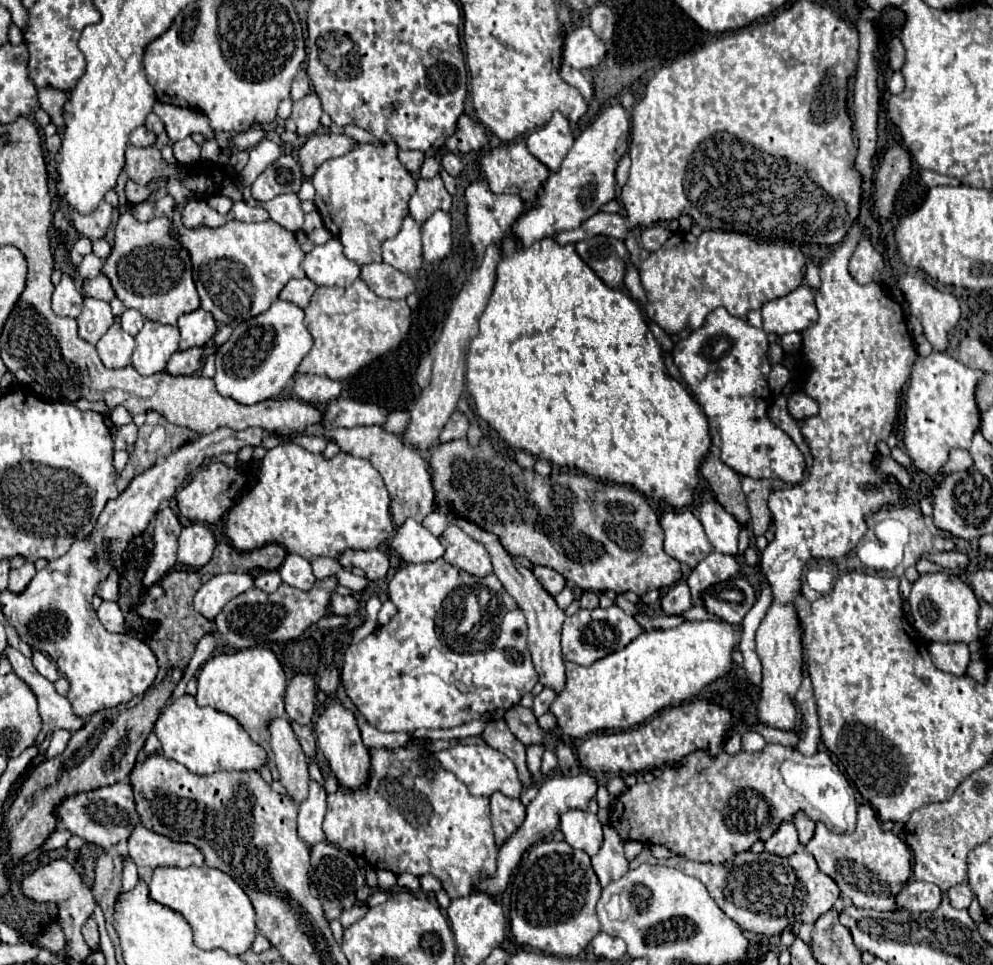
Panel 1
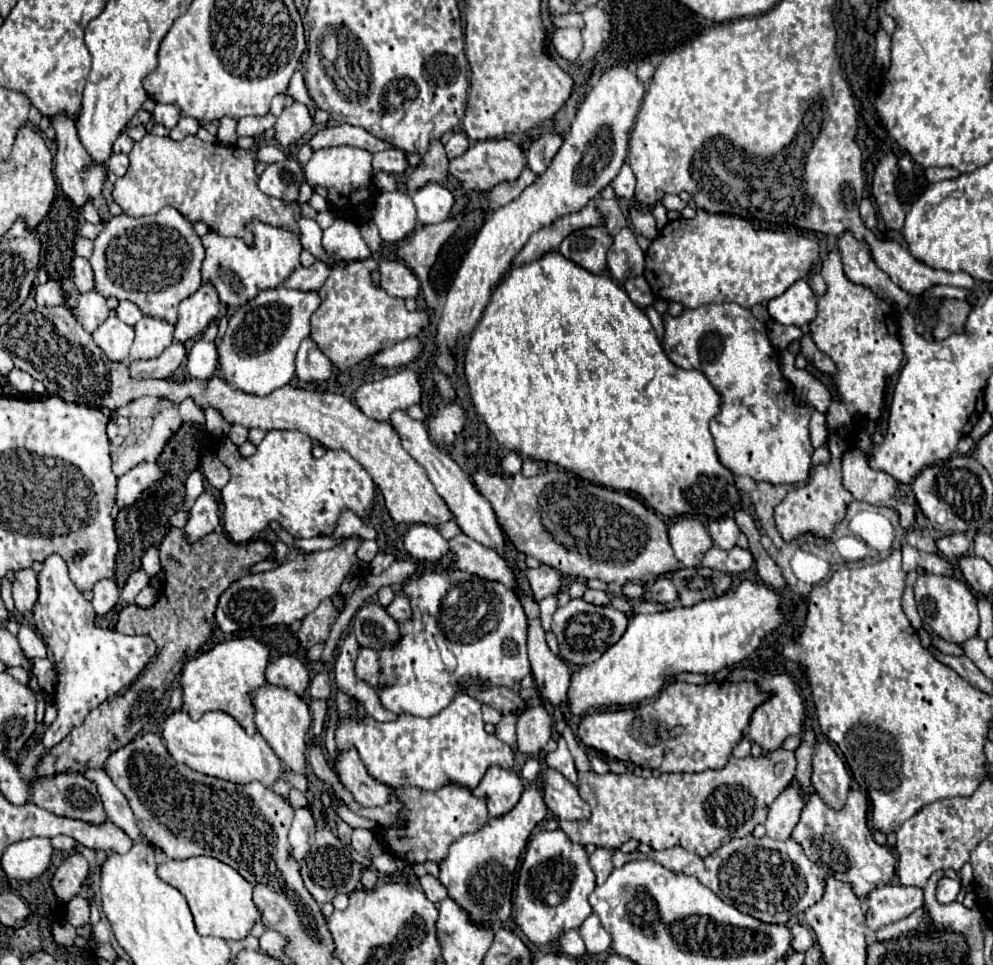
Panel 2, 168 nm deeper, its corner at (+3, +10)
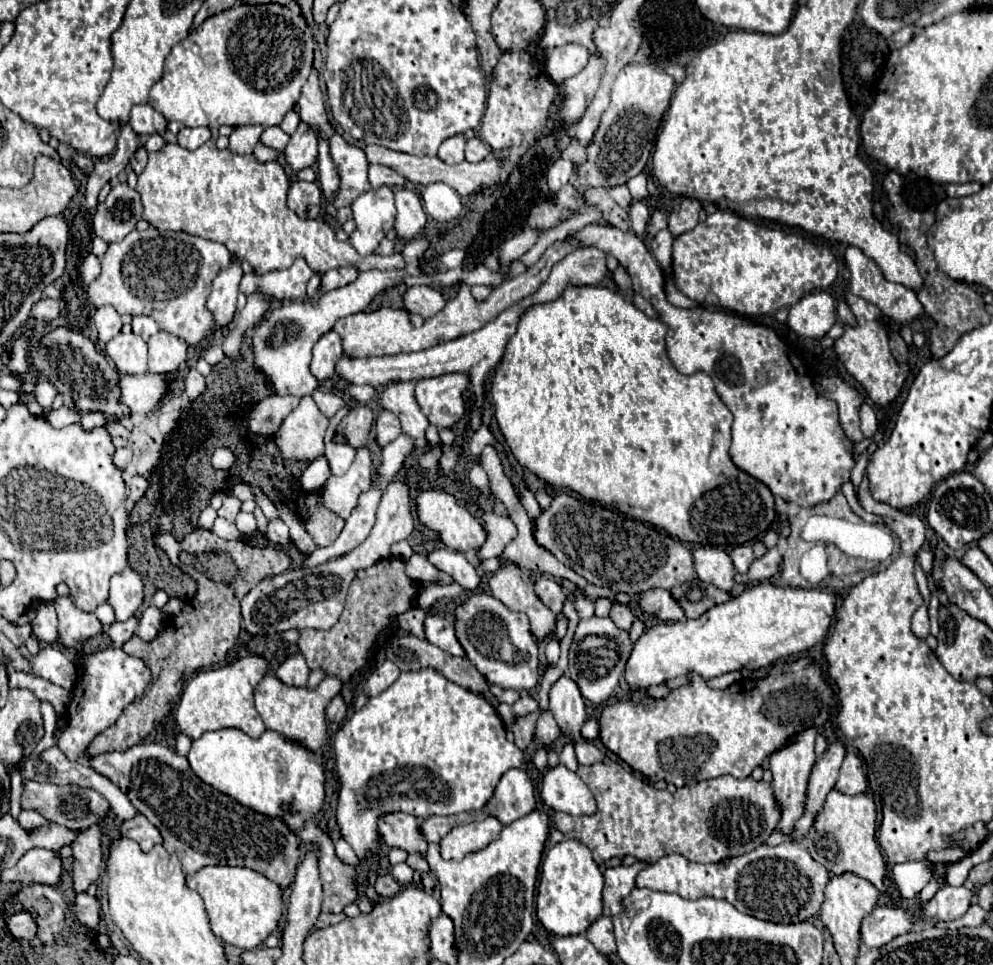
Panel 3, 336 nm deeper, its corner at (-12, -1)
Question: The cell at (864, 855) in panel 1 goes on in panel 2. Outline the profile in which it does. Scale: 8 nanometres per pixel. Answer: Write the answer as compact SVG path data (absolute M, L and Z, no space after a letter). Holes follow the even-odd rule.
M851 790L843 810L831 810L813 792L809 802L801 812L801 820L793 830L793 840L797 840L807 858L821 866L829 876L853 886L855 896L865 898L873 888L885 886L895 876L895 854L889 846L877 844L867 826L867 798L859 790Z

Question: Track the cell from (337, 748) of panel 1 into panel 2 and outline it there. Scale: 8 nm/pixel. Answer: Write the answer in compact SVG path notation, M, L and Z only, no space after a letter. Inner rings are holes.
M349 748L349 752L337 752L335 770L343 782L343 786L355 796L355 800L361 806L383 806L389 802L391 792L389 786L381 784L379 780L373 780L369 776L365 764L361 764L361 758L357 756L355 748Z

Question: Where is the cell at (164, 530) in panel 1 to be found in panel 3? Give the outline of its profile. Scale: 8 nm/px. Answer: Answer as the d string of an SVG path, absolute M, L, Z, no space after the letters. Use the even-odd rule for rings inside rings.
M130 617L128 621L116 621L114 625L110 625L106 629L106 635L108 639L112 641L110 647L122 647L138 629L138 619L136 617Z

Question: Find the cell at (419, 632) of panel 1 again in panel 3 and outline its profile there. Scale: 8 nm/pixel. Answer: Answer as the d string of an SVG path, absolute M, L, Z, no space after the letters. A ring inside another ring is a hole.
M474 591L468 601L454 611L454 619L460 645L488 683L514 691L532 691L538 685L538 643L530 635L530 623L524 613L510 611L490 593Z

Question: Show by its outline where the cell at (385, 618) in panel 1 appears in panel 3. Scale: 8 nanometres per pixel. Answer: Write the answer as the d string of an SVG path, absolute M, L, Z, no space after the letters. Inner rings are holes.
M426 615L424 621L424 631L426 631L426 639L434 645L438 645L440 649L448 651L454 657L462 657L467 659L466 651L462 649L462 645L456 639L456 631L454 625L442 617L436 615Z

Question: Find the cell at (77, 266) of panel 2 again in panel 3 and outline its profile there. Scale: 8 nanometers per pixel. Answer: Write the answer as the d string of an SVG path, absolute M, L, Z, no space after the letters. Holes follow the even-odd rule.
M84 253L78 265L78 279L90 285L100 275L100 259L94 253Z

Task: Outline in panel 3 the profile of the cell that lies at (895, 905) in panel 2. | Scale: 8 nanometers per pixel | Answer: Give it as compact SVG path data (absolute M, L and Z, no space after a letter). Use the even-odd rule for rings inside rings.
M874 907L874 911L860 925L862 949L882 947L894 937L910 933L918 913L898 907Z

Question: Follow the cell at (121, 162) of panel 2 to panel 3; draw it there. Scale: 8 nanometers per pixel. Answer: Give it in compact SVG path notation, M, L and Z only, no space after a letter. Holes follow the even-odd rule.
M140 147L140 149L134 153L134 159L130 161L130 165L132 165L132 169L134 169L136 173L140 173L140 171L146 167L146 163L148 163L148 151L146 151L144 147Z

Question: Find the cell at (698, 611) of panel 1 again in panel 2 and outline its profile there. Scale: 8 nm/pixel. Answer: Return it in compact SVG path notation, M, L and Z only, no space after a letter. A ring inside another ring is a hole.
M635 600L633 602L633 610L635 612L641 612L641 614L651 614L651 612L663 612L667 610L669 606L667 604L657 604L657 602L645 602L645 600Z

